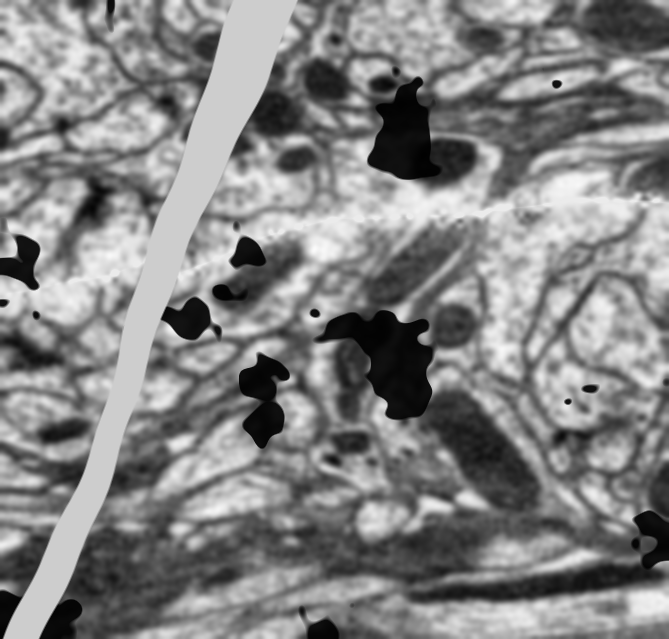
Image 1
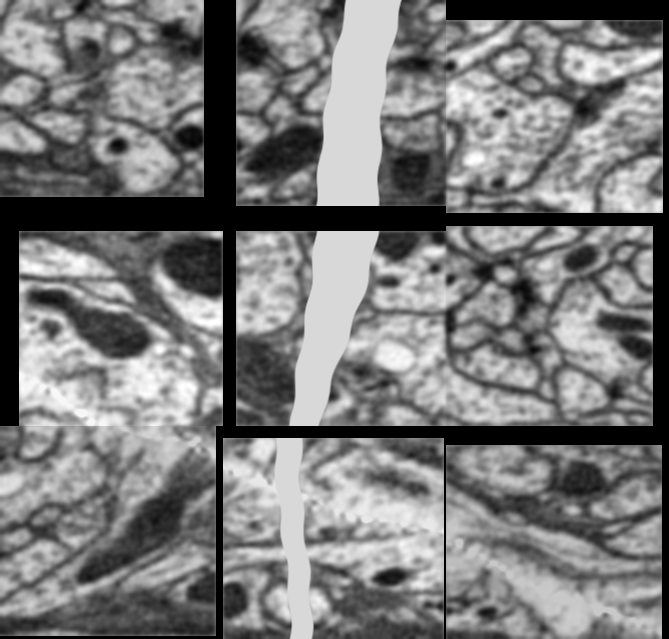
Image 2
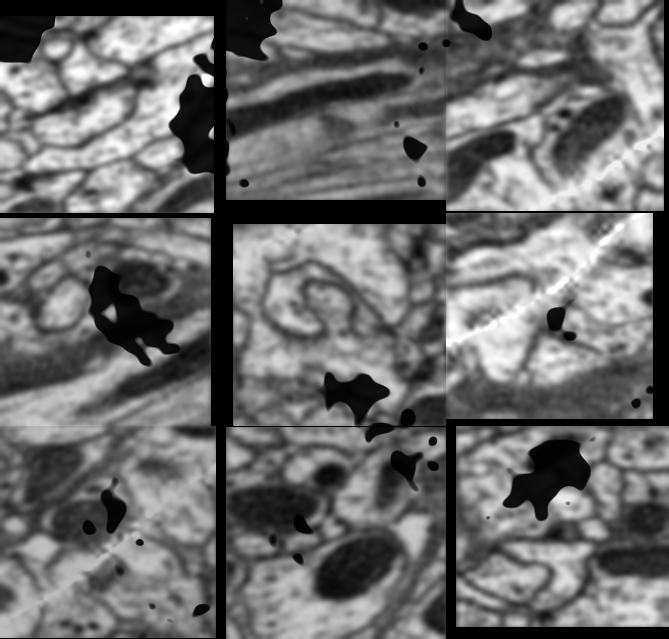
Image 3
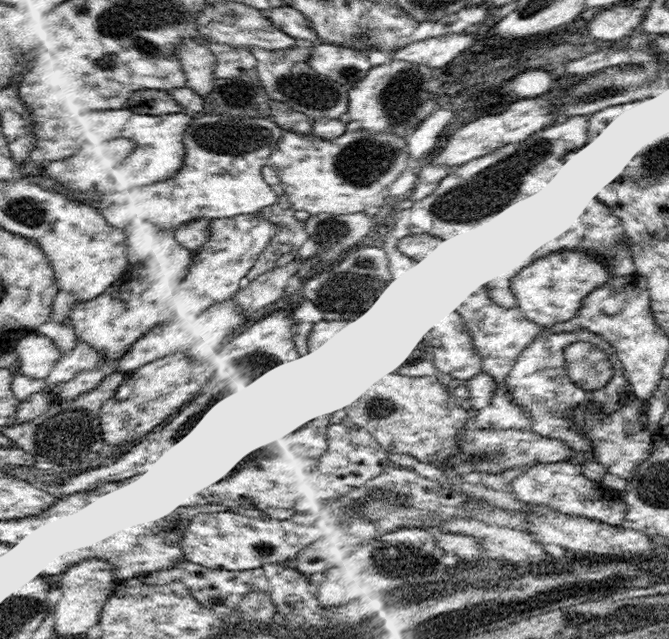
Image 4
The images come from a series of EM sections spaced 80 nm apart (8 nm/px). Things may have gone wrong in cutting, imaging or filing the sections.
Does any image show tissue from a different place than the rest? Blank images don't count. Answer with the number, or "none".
none

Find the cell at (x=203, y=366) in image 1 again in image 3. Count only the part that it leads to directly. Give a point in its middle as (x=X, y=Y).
(x=162, y=152)

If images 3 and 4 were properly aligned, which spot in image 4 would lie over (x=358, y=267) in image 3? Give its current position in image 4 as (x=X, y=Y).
(x=628, y=334)

